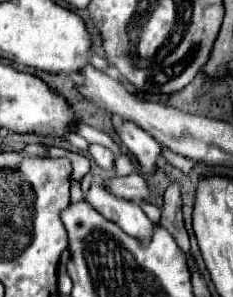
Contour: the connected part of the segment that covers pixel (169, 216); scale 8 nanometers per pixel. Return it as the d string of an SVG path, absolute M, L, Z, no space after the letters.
M173 181L165 191L165 207L161 223L179 243L179 247L189 255L189 235L183 225L183 213L181 213L181 185Z

